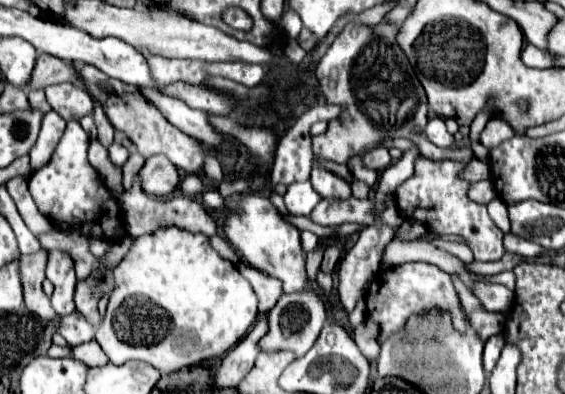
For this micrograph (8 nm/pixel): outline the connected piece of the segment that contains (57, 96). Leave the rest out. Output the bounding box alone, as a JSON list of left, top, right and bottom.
[45,84,93,120]

